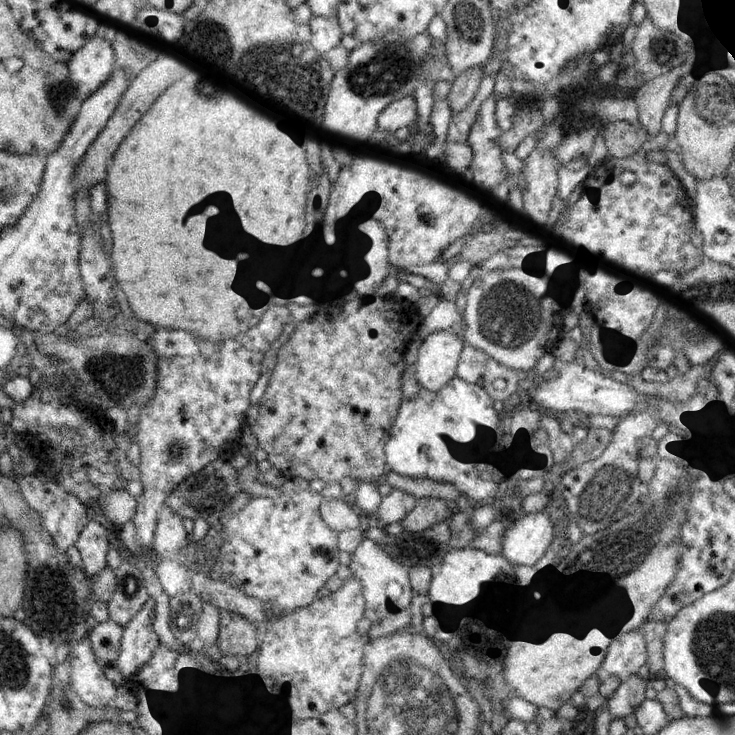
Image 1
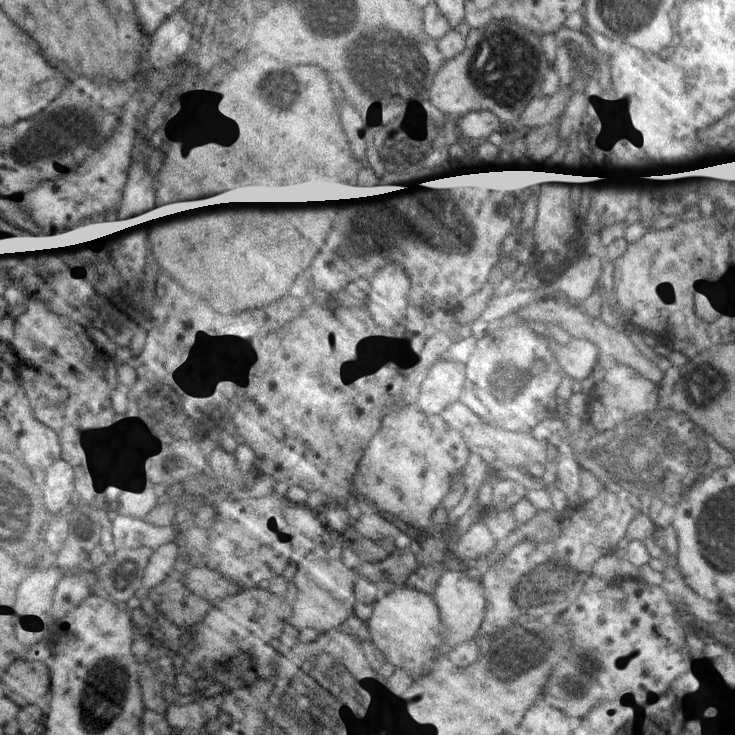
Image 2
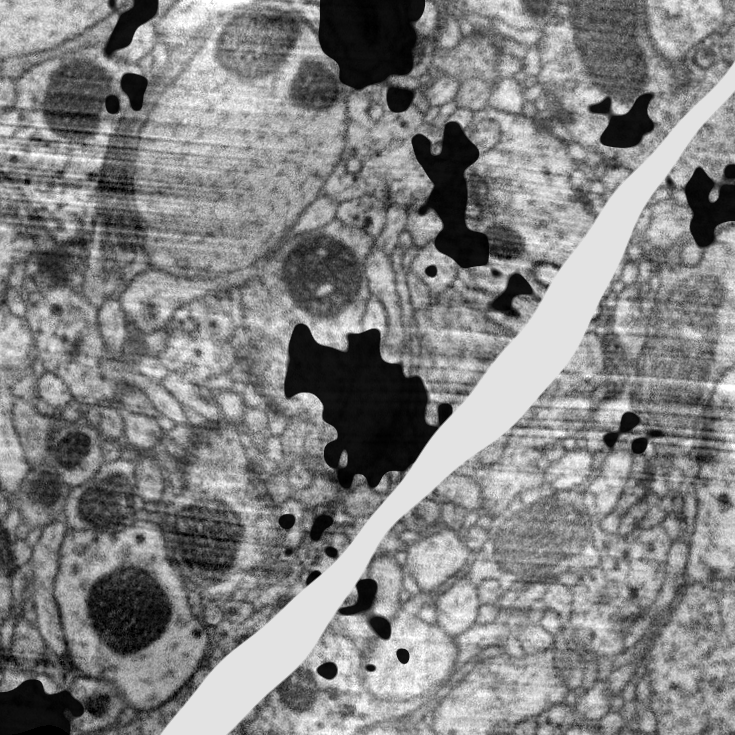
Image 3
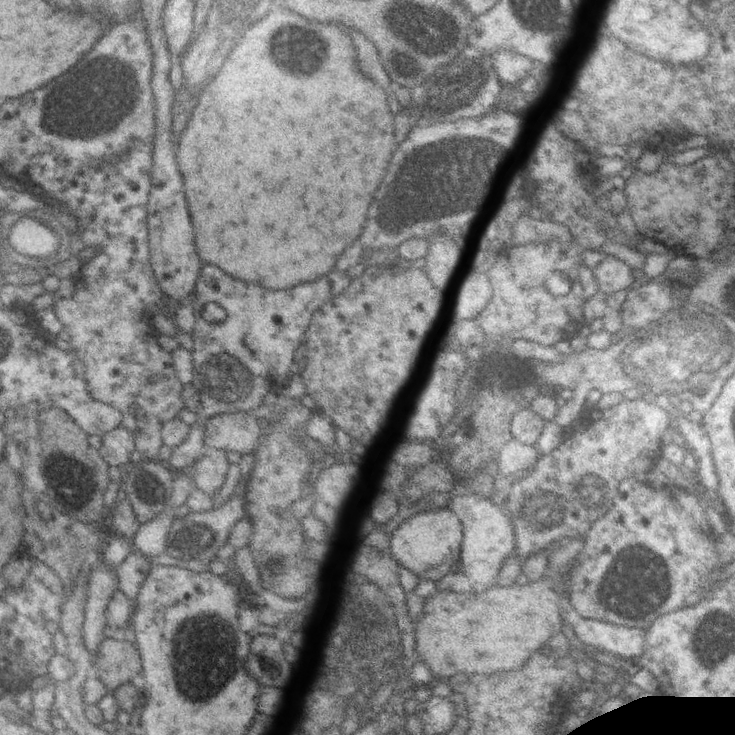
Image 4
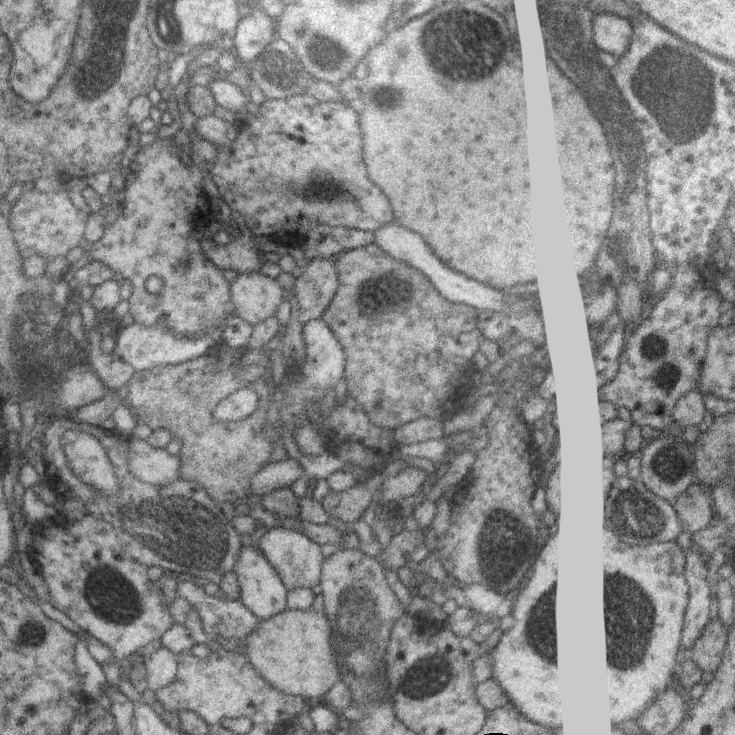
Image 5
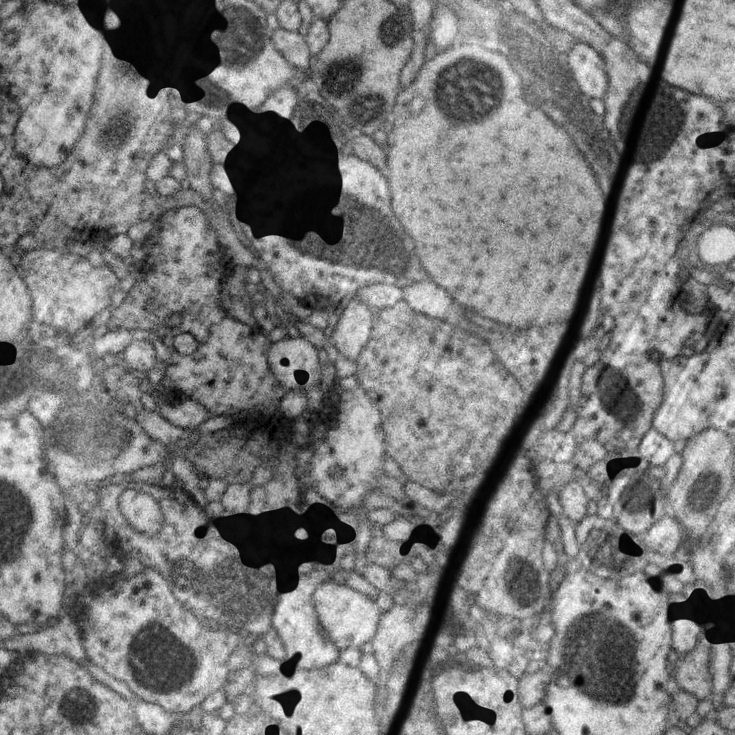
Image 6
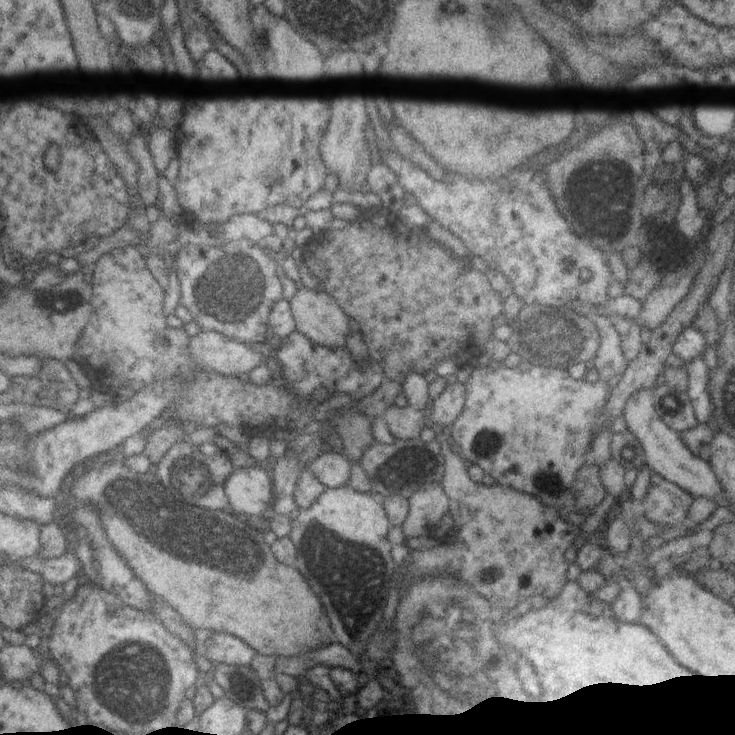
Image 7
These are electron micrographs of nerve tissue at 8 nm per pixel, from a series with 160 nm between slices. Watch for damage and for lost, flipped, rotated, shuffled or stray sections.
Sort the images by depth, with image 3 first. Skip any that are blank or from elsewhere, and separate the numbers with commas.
3, 5, 6, 4, 2, 1, 7

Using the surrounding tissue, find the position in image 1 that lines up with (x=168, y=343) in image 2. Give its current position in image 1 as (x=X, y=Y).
(x=167, y=389)

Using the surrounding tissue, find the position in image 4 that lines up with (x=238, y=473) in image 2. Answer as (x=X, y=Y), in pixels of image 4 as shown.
(x=316, y=436)

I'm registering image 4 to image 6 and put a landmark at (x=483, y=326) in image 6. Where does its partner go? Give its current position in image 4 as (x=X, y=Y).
(x=320, y=286)

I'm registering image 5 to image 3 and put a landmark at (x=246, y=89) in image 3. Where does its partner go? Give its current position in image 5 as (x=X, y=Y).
(x=474, y=95)

